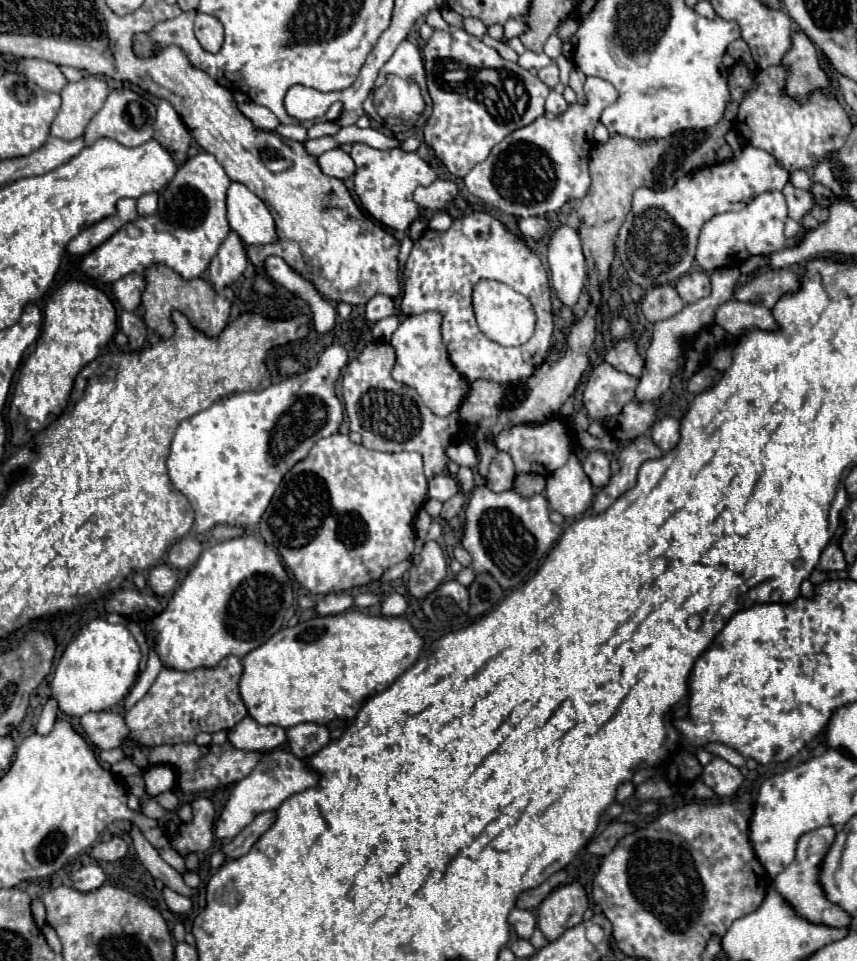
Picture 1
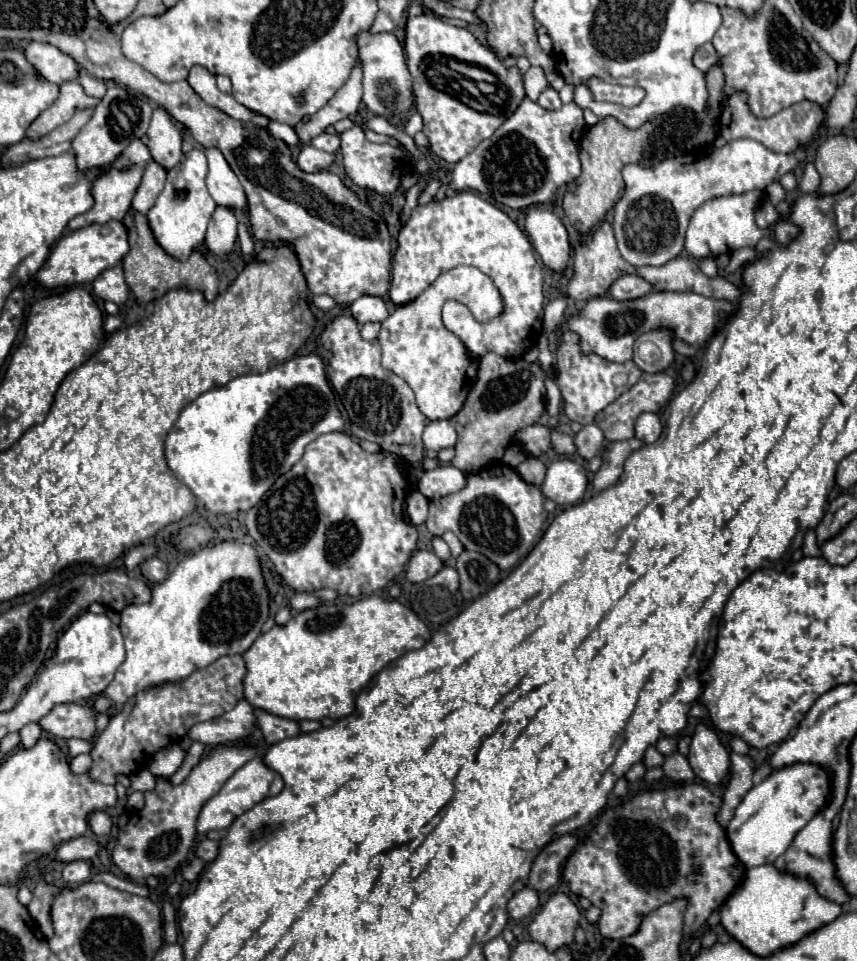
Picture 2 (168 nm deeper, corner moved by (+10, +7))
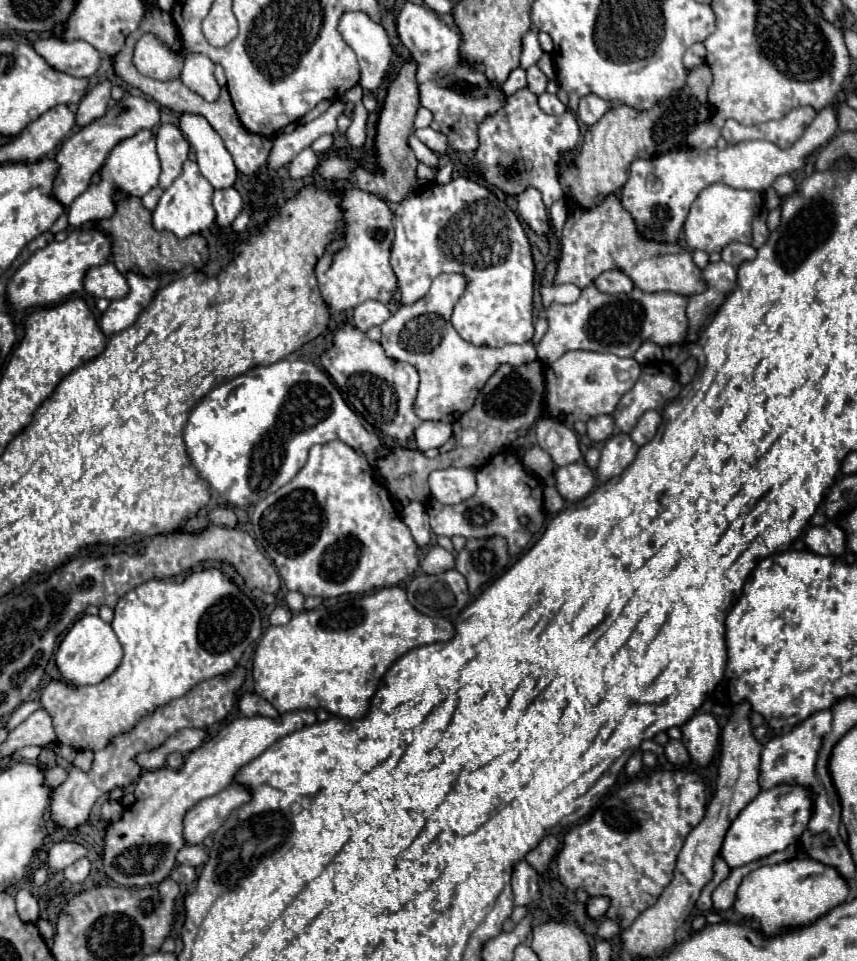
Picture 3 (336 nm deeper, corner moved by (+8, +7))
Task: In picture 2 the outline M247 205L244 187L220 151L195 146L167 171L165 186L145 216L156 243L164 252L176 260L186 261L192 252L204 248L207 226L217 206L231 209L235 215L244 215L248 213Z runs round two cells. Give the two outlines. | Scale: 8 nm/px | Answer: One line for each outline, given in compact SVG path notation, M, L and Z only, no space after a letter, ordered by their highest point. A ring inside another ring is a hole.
M195 146L194 150L182 155L174 168L167 171L165 186L145 215L156 243L176 260L186 261L192 252L204 248L207 226L217 208L207 188L207 175L207 156L202 147Z
M206 148L204 153L208 159L206 184L216 205L231 209L235 215L248 213L244 187L230 169L228 161L217 148Z

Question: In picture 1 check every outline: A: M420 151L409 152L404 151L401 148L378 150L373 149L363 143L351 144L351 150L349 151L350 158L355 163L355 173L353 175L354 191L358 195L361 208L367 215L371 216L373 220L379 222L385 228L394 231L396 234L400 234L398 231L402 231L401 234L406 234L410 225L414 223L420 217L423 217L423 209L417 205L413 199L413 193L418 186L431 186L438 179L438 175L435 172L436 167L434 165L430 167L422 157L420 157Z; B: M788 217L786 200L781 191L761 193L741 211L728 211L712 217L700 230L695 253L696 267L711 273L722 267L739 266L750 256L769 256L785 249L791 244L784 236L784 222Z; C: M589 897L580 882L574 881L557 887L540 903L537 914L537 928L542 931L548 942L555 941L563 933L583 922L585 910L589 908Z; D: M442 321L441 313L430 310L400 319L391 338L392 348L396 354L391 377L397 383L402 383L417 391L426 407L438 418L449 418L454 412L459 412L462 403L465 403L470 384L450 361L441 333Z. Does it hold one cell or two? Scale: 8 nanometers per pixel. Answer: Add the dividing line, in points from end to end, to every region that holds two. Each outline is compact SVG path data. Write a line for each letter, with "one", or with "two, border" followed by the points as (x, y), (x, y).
A: one
B: one
C: one
D: one

